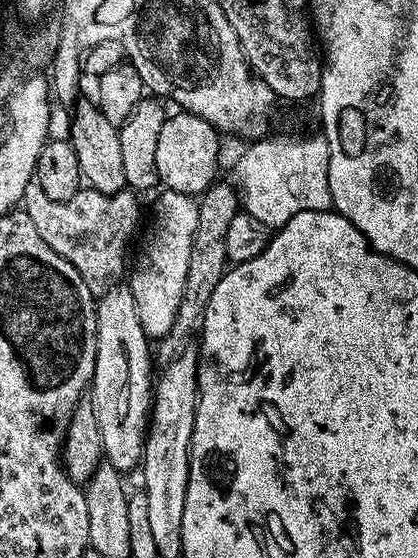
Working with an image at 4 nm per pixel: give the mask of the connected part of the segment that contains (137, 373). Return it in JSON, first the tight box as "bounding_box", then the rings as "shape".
{"bounding_box":[88,282,152,473],"shape":[[[118,282],[97,297],[96,307],[96,366],[94,378],[90,382],[88,398],[93,402],[96,418],[100,422],[100,438],[105,463],[111,464],[119,472],[129,473],[129,468],[137,469],[142,463],[142,447],[146,445],[146,429],[152,403],[152,372],[150,376],[151,341],[141,328],[136,302],[125,283]]]}

